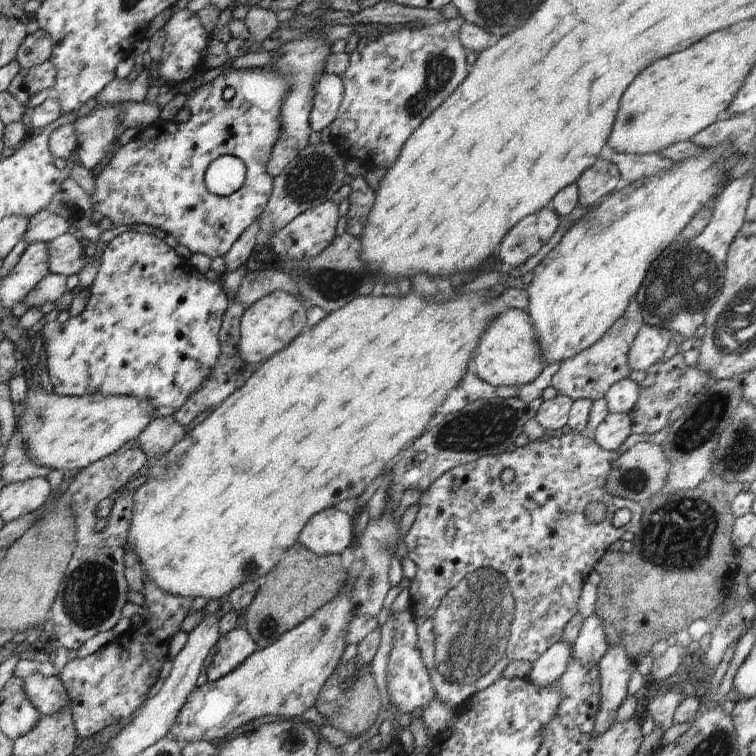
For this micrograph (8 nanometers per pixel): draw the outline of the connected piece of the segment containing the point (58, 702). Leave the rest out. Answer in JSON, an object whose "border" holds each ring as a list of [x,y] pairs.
{"border":[[[36,673],[23,678],[22,686],[28,700],[44,716],[52,716],[69,707],[69,696],[59,677]]]}

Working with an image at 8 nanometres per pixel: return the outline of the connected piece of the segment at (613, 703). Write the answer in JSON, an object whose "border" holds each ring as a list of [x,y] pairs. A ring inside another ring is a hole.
{"border":[[[609,645],[598,663],[600,675],[600,706],[594,720],[592,738],[604,734],[615,723],[616,713],[628,694],[628,681],[635,669],[623,645]]]}

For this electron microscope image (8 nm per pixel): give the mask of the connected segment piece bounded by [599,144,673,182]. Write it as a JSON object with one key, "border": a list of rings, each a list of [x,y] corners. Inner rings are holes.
{"border":[[[608,144],[604,145],[599,157],[616,164],[621,178],[629,182],[666,172],[668,168],[672,168],[673,164],[672,160],[668,160],[658,153],[624,154],[614,152]]]}

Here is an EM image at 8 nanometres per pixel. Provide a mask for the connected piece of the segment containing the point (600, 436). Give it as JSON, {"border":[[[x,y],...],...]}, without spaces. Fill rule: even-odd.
{"border":[[[608,413],[608,416],[594,428],[596,444],[606,451],[616,452],[630,436],[632,421],[628,413]]]}

